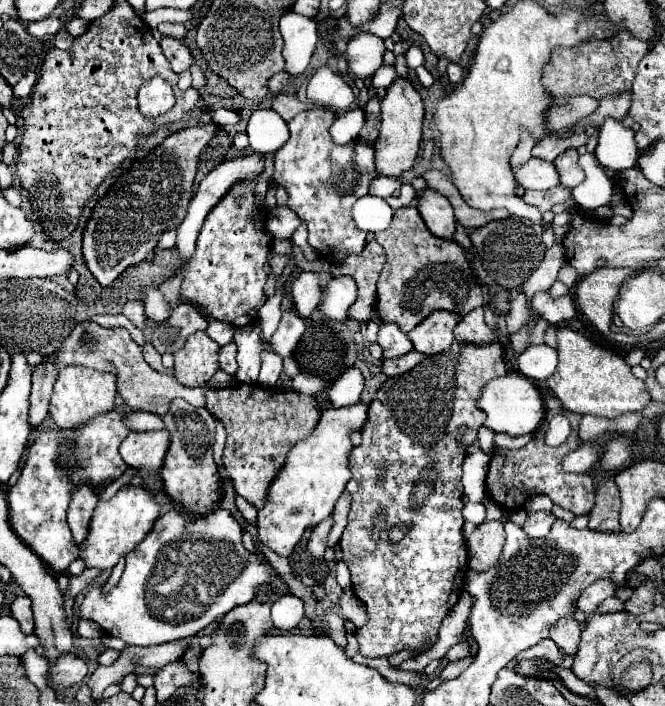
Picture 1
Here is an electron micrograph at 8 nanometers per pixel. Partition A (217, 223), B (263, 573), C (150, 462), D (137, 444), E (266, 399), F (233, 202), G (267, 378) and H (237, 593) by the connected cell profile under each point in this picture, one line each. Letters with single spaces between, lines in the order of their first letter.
A F
B H
C D
E
G

